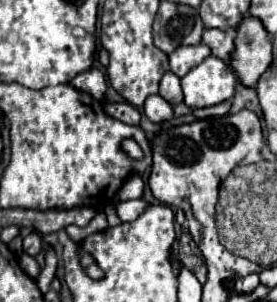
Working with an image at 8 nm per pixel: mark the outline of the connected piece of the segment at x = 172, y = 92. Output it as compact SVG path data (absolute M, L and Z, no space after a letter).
M166 72L160 80L160 96L170 102L170 104L180 104L182 102L182 88L180 88L180 78L172 72Z

